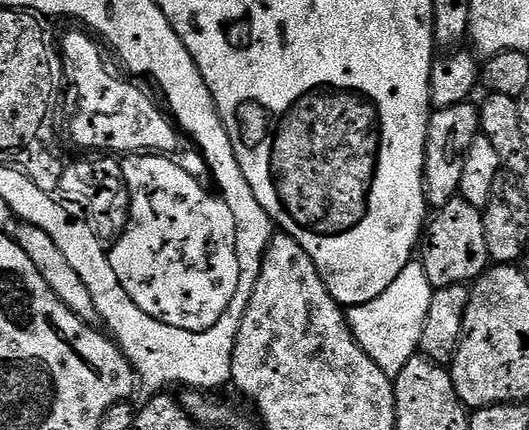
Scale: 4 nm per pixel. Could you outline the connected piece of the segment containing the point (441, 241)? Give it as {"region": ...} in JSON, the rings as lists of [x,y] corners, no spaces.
{"region":[[[459,197],[435,208],[422,239],[422,255],[423,251],[424,272],[433,289],[459,283],[468,285],[479,279],[490,266],[483,210]]]}

